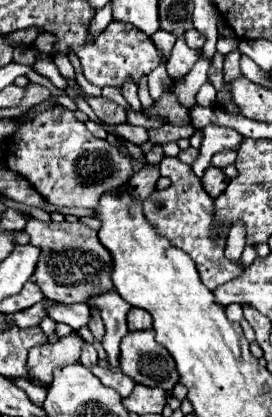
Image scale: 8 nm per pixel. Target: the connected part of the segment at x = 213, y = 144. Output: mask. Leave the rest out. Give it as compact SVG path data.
M206 126L204 130L204 140L202 140L202 146L200 146L200 158L198 162L192 164L194 172L198 176L204 174L204 168L210 166L210 158L224 150L224 148L230 148L230 150L238 150L240 146L240 134L232 128L224 128L224 126Z

